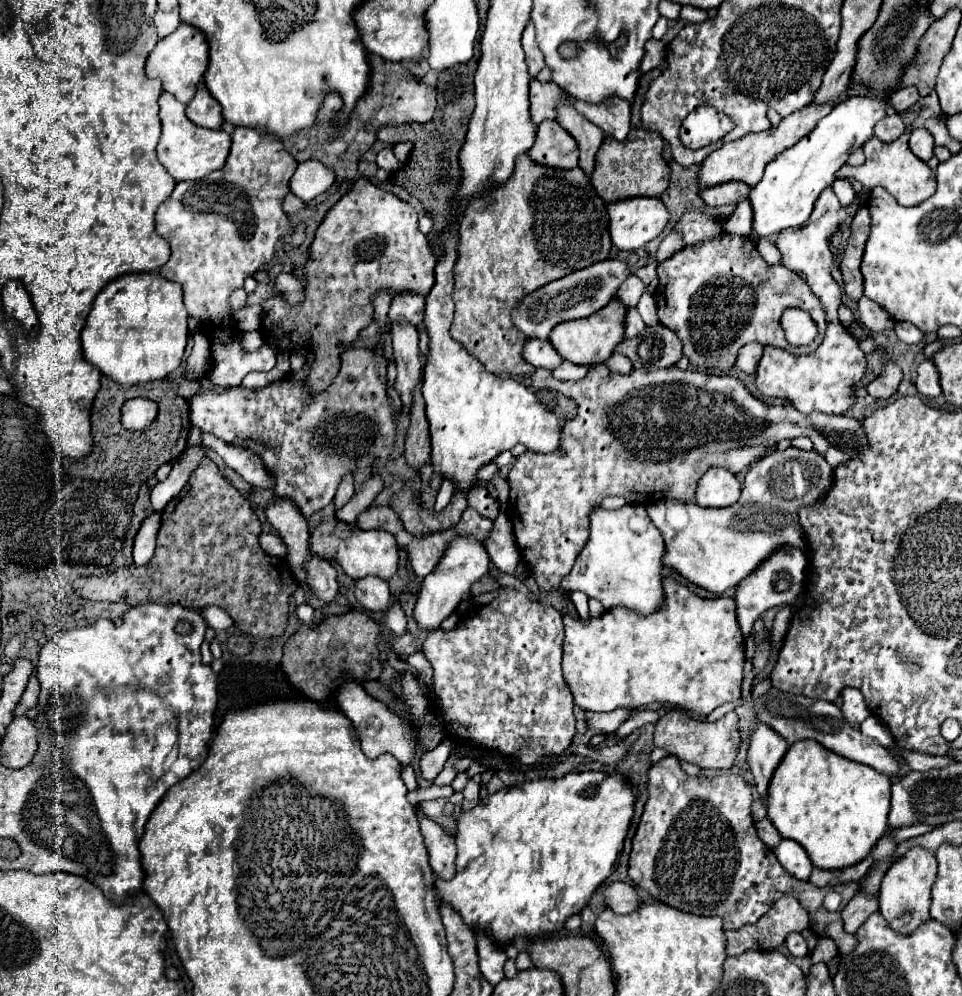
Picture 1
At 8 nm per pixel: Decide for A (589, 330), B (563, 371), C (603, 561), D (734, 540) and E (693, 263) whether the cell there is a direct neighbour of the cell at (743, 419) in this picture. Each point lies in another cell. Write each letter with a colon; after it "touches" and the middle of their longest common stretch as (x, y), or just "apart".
A: touches (596, 364)
B: touches (568, 380)
C: touches (582, 548)
D: touches (670, 499)
E: touches (709, 370)

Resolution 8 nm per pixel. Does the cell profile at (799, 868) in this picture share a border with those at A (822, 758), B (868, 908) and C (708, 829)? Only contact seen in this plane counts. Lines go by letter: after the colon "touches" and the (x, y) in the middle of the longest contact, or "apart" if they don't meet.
A: touches (804, 849)
B: apart
C: touches (786, 868)

